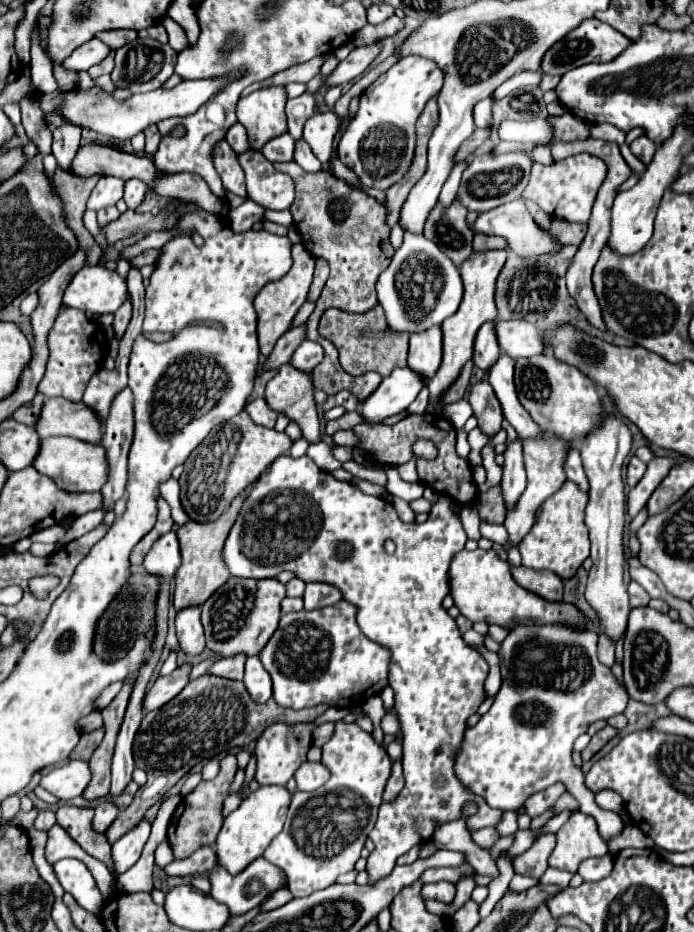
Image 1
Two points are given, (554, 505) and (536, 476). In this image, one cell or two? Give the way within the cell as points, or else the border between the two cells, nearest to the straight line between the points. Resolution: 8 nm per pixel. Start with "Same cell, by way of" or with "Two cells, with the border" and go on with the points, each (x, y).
Two cells, with the border (518, 547), (521, 540), (533, 527), (539, 506), (549, 496), (558, 492), (567, 480)

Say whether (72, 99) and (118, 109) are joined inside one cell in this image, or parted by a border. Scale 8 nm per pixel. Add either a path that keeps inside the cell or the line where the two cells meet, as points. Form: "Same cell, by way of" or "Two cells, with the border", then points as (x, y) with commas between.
Same cell, by way of (106, 111)

